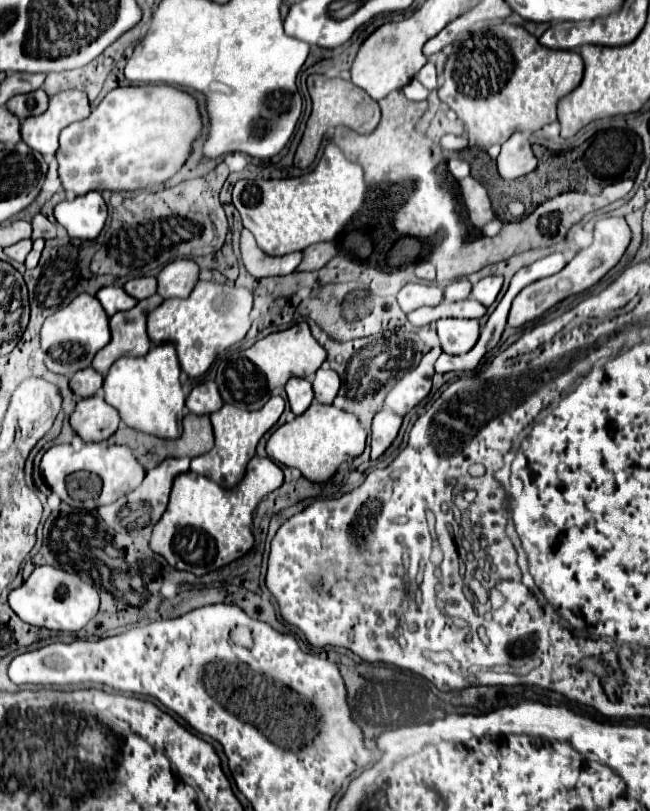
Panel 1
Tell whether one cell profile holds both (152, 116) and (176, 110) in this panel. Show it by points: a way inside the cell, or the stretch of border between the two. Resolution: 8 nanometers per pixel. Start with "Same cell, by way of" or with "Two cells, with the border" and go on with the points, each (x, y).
Same cell, by way of (164, 115)

